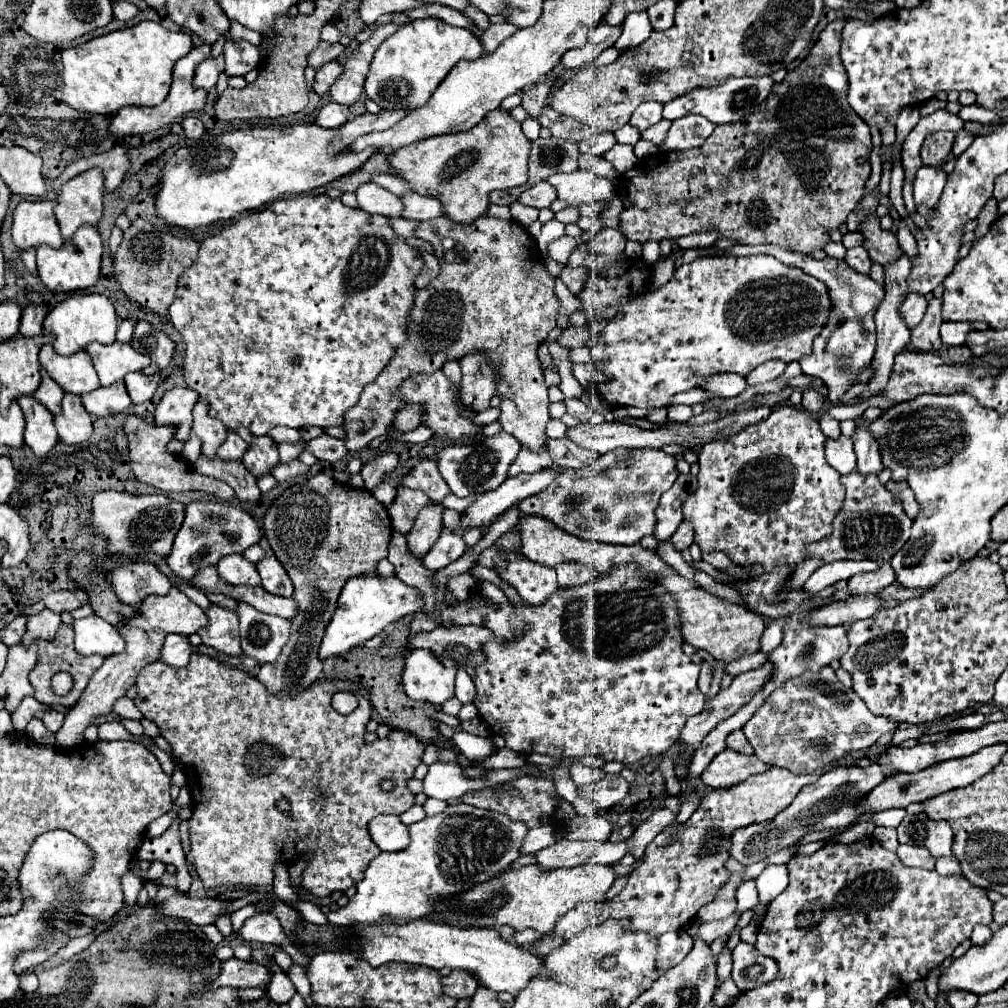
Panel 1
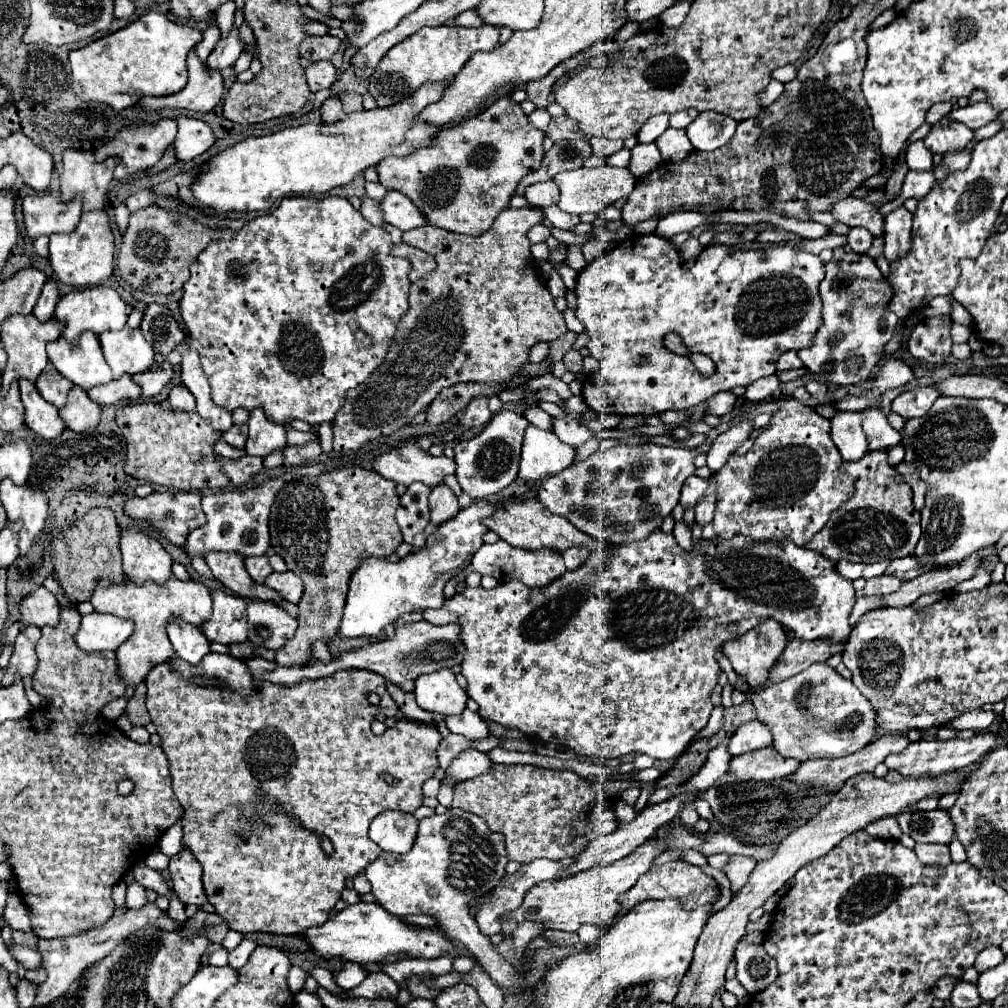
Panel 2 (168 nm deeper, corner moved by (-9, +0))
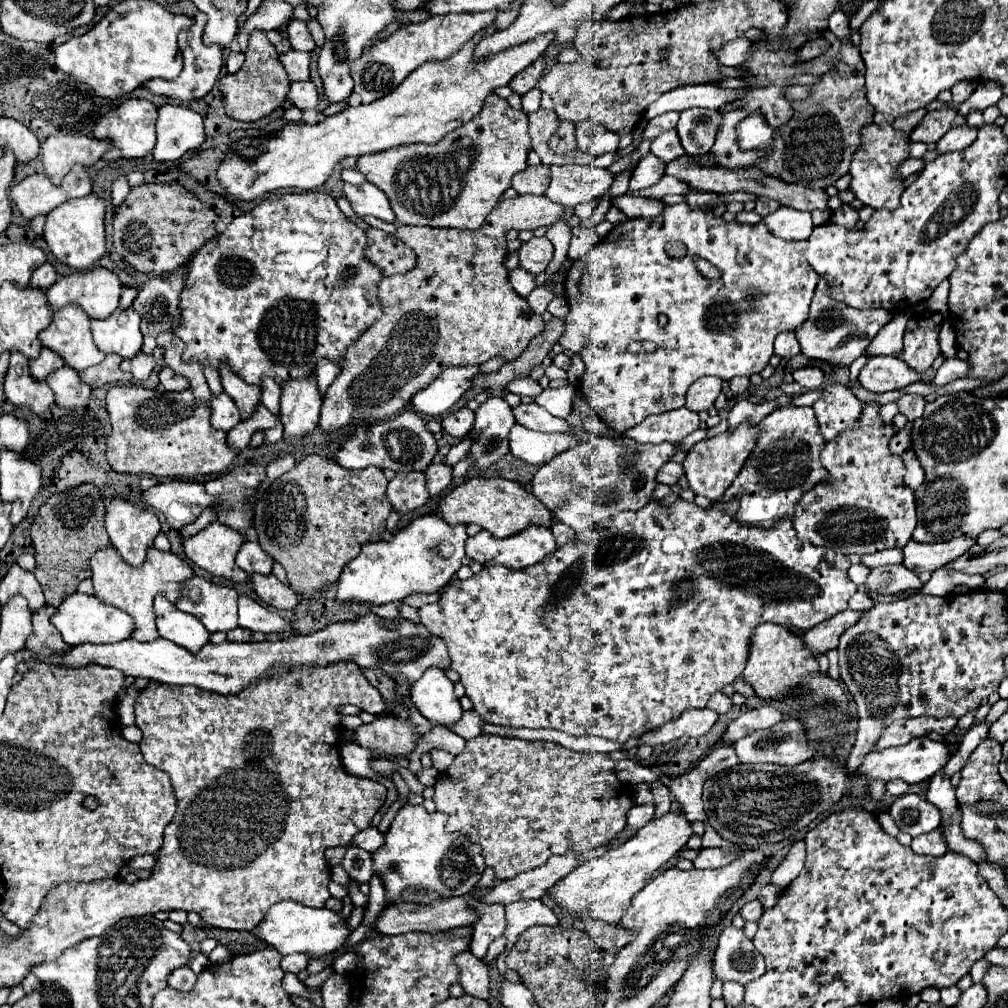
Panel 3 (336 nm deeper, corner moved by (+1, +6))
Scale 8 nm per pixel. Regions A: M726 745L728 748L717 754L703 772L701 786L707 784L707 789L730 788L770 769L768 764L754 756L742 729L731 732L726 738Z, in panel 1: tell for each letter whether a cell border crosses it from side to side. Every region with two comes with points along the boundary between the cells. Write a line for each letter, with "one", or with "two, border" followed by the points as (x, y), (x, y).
A: two, border (728, 748), (735, 749), (741, 753), (753, 754)

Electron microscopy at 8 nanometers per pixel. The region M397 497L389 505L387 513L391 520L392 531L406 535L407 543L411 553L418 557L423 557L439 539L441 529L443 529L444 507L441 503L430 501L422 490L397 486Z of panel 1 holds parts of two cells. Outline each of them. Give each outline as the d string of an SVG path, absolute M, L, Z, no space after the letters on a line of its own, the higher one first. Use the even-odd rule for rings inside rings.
M397 486L397 497L389 505L387 513L391 520L392 531L406 535L411 532L413 523L423 506L430 502L422 490Z
M430 501L420 510L409 534L406 534L411 553L423 557L439 539L443 529L444 507L441 503Z

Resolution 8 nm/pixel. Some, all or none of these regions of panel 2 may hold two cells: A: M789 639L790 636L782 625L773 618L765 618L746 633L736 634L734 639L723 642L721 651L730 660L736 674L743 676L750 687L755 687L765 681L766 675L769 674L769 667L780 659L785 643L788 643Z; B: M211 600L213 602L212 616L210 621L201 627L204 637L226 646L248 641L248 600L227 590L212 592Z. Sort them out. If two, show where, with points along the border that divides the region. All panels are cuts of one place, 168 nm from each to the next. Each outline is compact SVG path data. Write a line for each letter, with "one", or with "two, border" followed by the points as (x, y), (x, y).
A: one
B: one

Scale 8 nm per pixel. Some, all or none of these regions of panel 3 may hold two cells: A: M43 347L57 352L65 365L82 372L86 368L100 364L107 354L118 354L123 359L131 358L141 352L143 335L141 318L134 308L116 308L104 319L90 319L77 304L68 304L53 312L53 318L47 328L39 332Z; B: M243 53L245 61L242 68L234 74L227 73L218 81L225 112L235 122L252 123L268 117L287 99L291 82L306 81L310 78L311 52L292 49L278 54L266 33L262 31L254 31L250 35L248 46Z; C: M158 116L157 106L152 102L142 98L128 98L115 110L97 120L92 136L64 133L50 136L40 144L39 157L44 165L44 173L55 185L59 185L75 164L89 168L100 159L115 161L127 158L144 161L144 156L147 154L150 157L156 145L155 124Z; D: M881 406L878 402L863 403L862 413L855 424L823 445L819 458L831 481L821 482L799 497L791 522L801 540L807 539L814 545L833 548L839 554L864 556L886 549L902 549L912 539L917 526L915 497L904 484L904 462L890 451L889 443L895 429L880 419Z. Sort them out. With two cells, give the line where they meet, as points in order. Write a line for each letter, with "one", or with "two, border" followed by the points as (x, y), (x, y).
A: two, border (91, 319), (90, 330), (93, 342), (106, 354)
B: two, border (279, 54), (277, 60), (291, 81)
C: two, border (92, 136), (107, 138), (111, 142), (111, 146), (102, 155), (103, 158)
D: one

